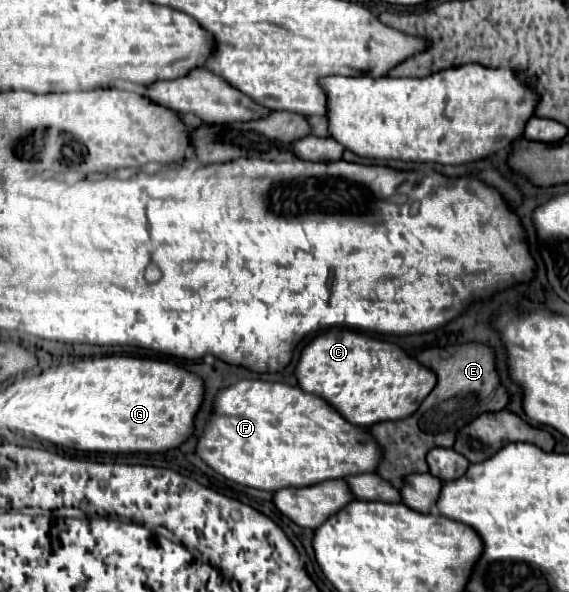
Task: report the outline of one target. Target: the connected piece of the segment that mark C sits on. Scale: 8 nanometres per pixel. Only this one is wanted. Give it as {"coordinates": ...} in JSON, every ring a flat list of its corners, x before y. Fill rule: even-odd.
{"coordinates":[[338,326,336,330,330,328,318,338,314,338,300,356,296,366,296,378,304,392,316,394,332,404,348,422,356,426,372,426,384,420,402,420,408,418,412,412,418,410,422,400,432,392,436,386,436,374,430,368,424,368,420,362,410,358,400,346,384,340,376,340,372,336,360,334,350,328]]}

